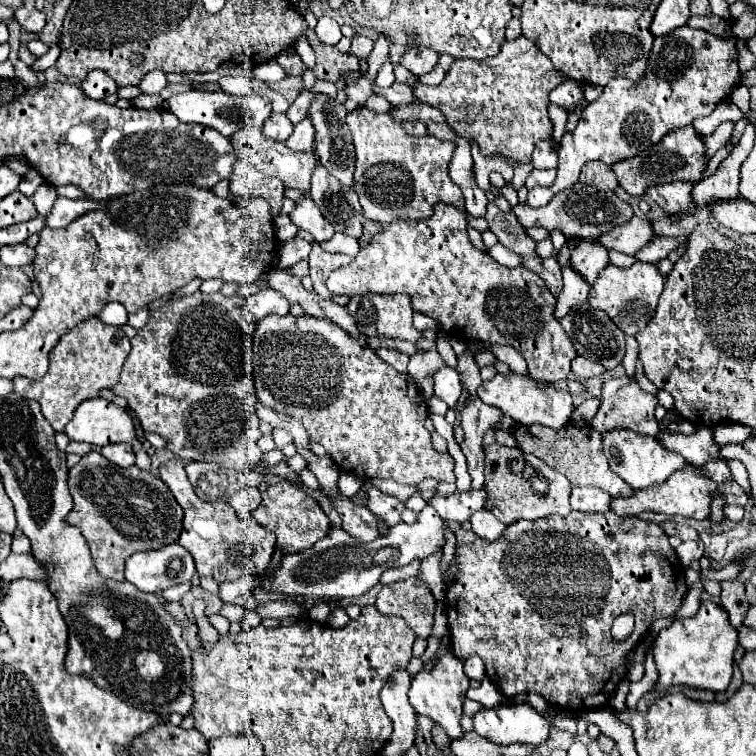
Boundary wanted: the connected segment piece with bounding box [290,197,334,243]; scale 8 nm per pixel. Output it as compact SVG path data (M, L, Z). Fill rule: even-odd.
M310 197L296 203L296 209L290 213L290 219L298 229L312 233L316 243L328 241L334 235L334 227L322 217L318 205Z

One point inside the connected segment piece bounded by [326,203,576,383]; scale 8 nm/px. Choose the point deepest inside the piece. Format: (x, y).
(433, 262)

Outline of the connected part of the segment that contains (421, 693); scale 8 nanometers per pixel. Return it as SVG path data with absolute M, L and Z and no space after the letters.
M446 653L430 669L424 669L414 675L410 687L410 705L414 707L416 713L430 717L434 723L440 723L450 739L460 739L464 737L464 731L460 729L460 717L462 717L462 703L466 699L468 683L470 679L464 673L462 661L452 653Z

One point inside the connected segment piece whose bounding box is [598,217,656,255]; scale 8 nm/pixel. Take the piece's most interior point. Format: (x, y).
(629, 238)

